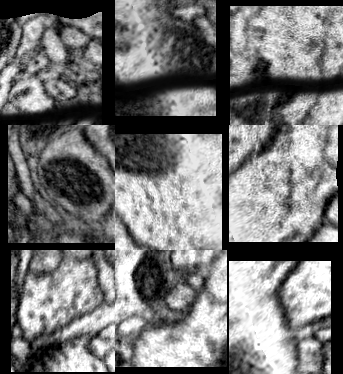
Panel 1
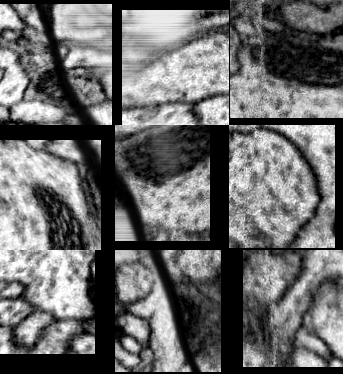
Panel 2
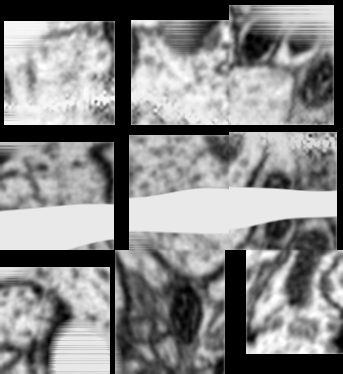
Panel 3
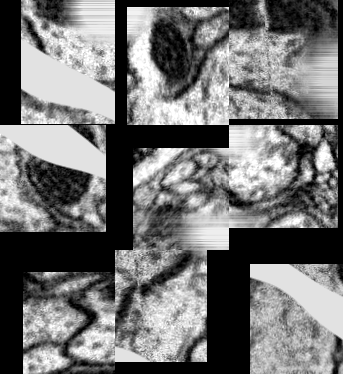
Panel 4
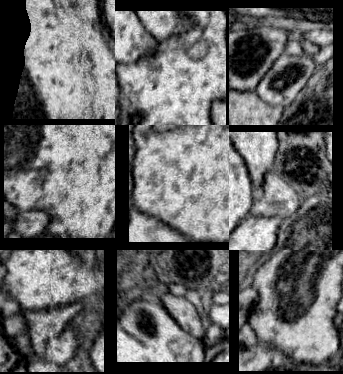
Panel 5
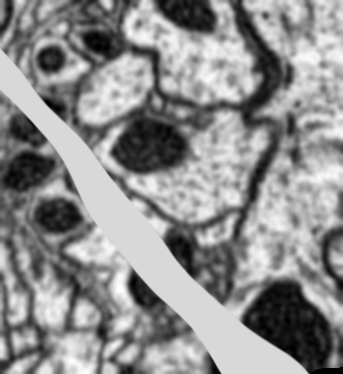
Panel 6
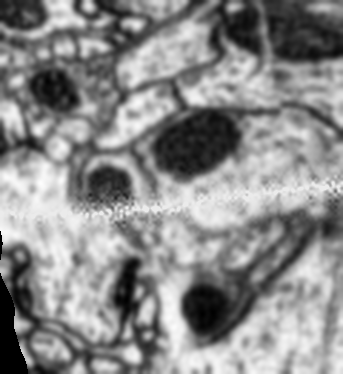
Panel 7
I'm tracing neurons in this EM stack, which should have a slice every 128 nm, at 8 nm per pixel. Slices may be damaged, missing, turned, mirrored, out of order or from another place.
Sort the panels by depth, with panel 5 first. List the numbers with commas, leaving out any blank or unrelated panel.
5, 3, 6, 1, 4, 7, 2

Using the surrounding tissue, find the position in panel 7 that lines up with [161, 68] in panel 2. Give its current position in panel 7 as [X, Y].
[158, 42]

